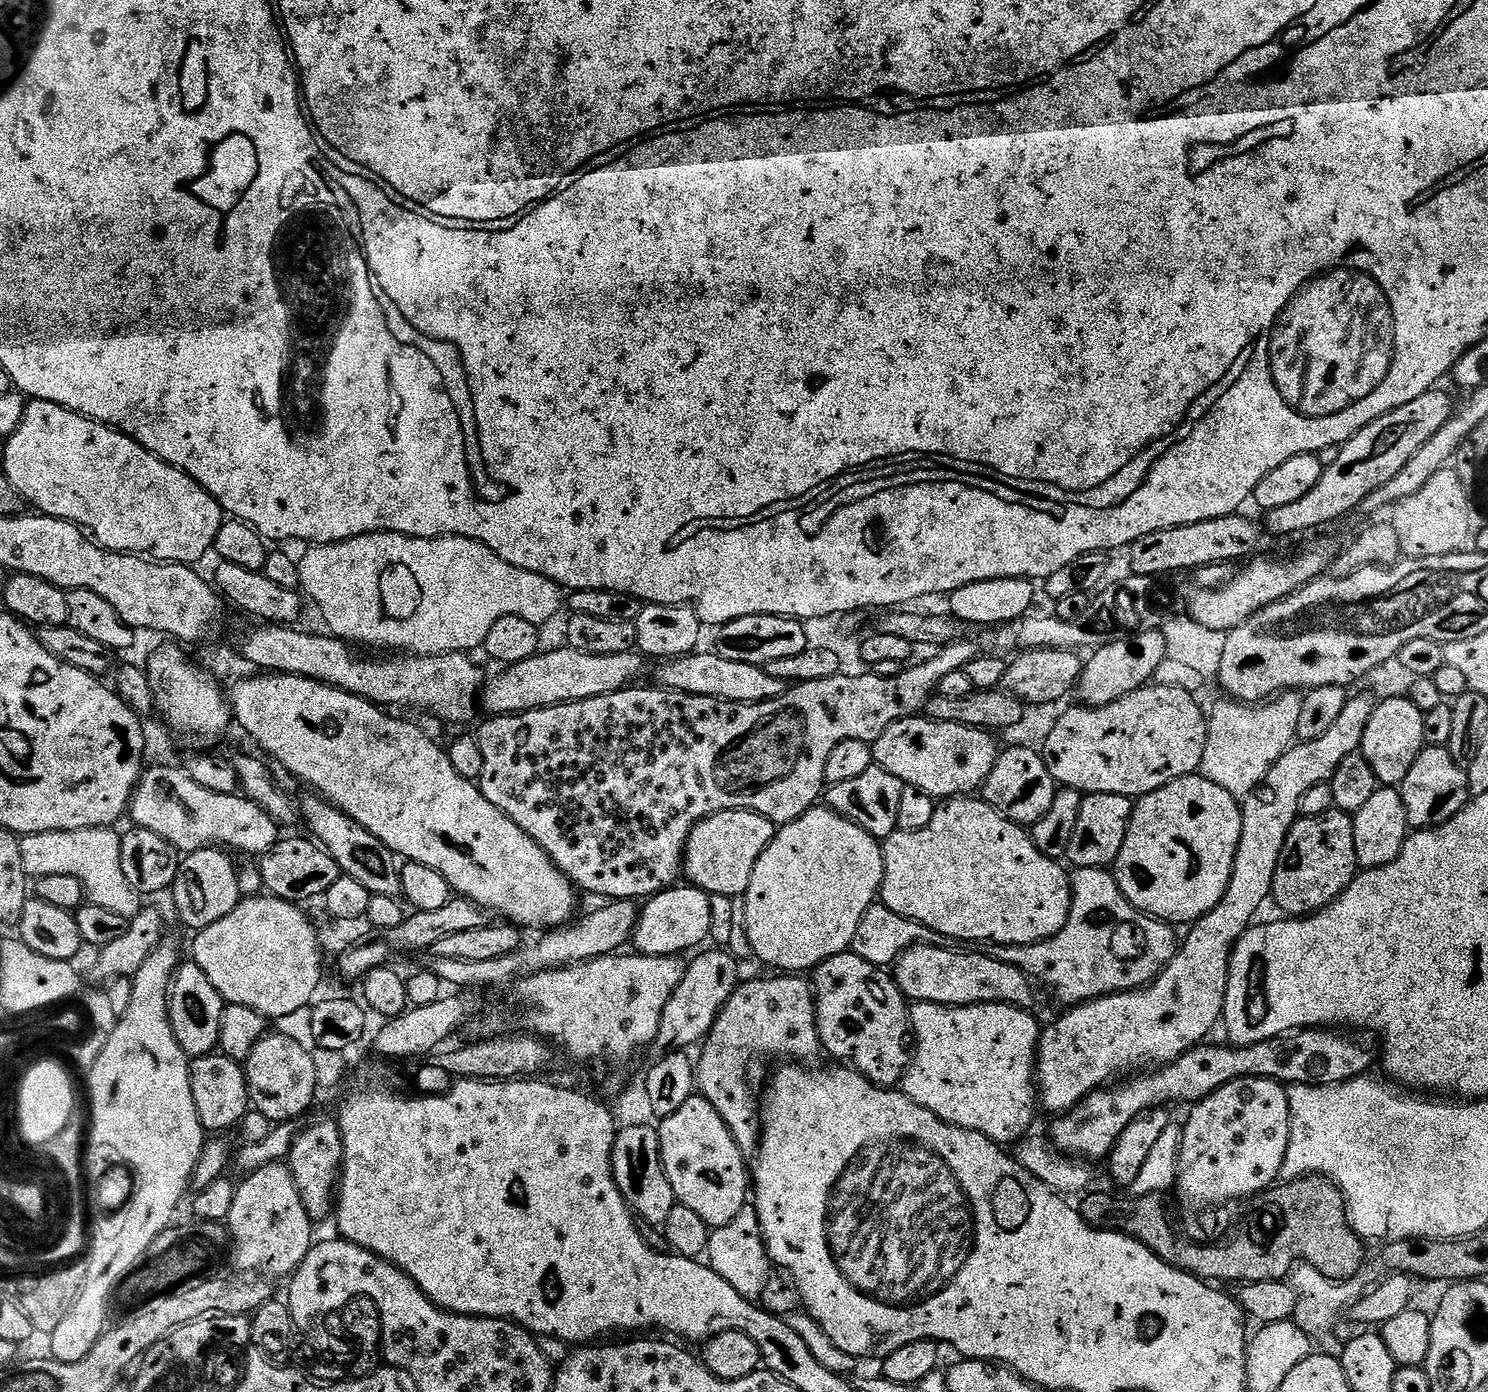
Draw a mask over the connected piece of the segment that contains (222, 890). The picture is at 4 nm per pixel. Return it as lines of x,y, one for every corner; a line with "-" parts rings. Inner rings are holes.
213,846
197,852
187,853
181,859
176,880
172,883
170,897
176,903
180,920
191,930
214,926
218,918
226,918
234,910
242,897
238,886
238,868
232,865
233,857
227,851

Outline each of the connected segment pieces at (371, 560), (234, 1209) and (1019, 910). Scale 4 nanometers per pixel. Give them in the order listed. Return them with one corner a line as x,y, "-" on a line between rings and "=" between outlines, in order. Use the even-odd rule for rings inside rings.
371,532
365,536
355,536
349,540
343,540
337,544
321,544
312,546
307,549
308,553
304,557
300,556
298,563
300,568
300,585
303,595
316,603
316,608
320,611
320,616
324,619
324,624
331,635
336,636
339,640
346,640
353,645
360,644
377,644
380,648
392,648
388,650
403,650
408,654
417,656
441,656
451,652
471,653
471,648
477,650
483,649
486,642
486,634
490,634
490,629
498,618
506,618
510,614
515,614
518,618
526,618
526,622
537,626
545,626
556,615
559,614
560,608
565,607
566,596
559,584
554,583
550,578
546,578
537,572
522,570
510,566
494,550
487,548
482,542
462,538
461,536
439,536
438,538
418,538
417,536
403,536
397,532
=
281,1162
245,1175
243,1179
239,1181
226,1221
232,1260
244,1274
259,1274
264,1278
291,1277
314,1243
314,1221
306,1214
306,1206
302,1206
292,1172
287,1163
=
952,798
941,803
926,830
897,830
883,841
882,851
884,883
879,899
894,914
926,925
937,937
977,940
987,946
1023,946
1048,940
1068,921
1072,909
1069,869
1053,857
1043,856
1021,825
1008,820
982,798

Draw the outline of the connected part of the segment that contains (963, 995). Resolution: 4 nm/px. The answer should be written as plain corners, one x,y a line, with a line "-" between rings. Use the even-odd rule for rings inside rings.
916,944
905,948
896,960
894,979
909,1001
946,1004
949,1008
964,1008
967,1004
1009,1004
1025,1010
1033,1007
1037,989
1022,969
996,960
991,954
951,952
948,948
939,948
938,944

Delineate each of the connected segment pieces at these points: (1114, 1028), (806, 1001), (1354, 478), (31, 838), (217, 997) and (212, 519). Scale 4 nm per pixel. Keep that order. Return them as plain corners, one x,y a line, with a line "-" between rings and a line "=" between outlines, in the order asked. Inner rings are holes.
1349,695
1346,706
1342,706
1338,722
1334,722
1334,726
1330,726
1330,730
1326,730
1322,738
1293,743
1292,747
1282,754
1282,758
1274,762
1264,783
1243,801
1240,813
1242,834
1226,894
1220,899
1220,904
1214,906
1214,910
1207,912
1201,920
1195,921
1187,929
1188,937
1185,938
1180,953
1176,957
1173,955
1166,966
1159,969
1151,984
1139,990
1117,992
1114,996
1102,996
1098,1000
1089,1000
1087,1004
1069,1007
1065,1016
1058,1017
1049,1028
1047,1025
1041,1031
1036,1078
1038,1100
1043,1111
1045,1108
1046,1111
1052,1112
1051,1114
1068,1112
1075,1104
1082,1103
1091,1092
1105,1087
1113,1079
1112,1075
1120,1078
1137,1070
1172,1064
1179,1056
1185,1056
1191,1048
1203,1045
1209,1039
1211,1027
1224,1014
1224,995
1228,989
1228,967
1232,961
1232,949
1240,941
1242,934
1253,927
1257,919
1256,911
1264,903
1269,903
1282,846
1286,846
1290,830
1297,820
1301,819
1302,794
1306,794
1310,786
1331,781
1342,758
1355,756
1360,752
1360,743
1366,734
1366,726
1370,726
1370,714
1374,714
1376,705
1377,701
1368,696
=
776,974
773,980
752,980
749,984
741,983
732,997
721,1009
720,1015
713,1023
708,1035
702,1041
699,1049
700,1060
695,1061
696,1087
699,1095
722,1114
722,1122
730,1130
734,1142
743,1150
745,1157
757,1155
762,1135
762,1120
758,1115
758,1092
752,1089
748,1075
759,1060
767,1056
785,1056
788,1062
812,1062
816,1055
821,1055
822,1045
816,1025
816,994
807,979
800,974
=
1435,388
1370,422
1345,444
1339,445
1337,456
1324,464
1324,472
1314,490
1286,506
1267,509
1269,530
1276,536
1300,536
1303,532
1324,528
1343,516
1351,517
1363,500
1370,498
1374,490
1386,486
1386,482
1390,482
1390,478
1394,478
1394,474
1398,474
1398,470
1402,470
1402,466
1406,466
1406,462
1410,462
1410,458
1414,458
1446,422
1450,422
1455,408
1455,402
1442,388
=
109,826
21,836
22,866
30,878
50,874
70,874
70,878
78,878
78,882
82,882
84,895
91,903
106,910
114,910
114,914
134,917
140,913
142,896
133,890
130,882
126,882
126,874
122,874
120,857
122,836
116,831
115,827
=
194,962
181,963
172,981
168,1013
174,1038
178,1038
178,1046
182,1046
182,1050
189,1058
207,1056
217,1051
225,1007
224,997
214,986
214,982
206,978
201,968
=
29,399
22,426
18,426
18,430
13,436
7,437
5,444
8,445
4,448
2,471
8,475
17,493
27,503
29,500
36,507
33,509
37,513
53,516
59,520
69,520
72,524
80,525
81,528
91,533
95,543
99,544
102,548
109,548
111,552
147,554
153,561
167,562
171,565
186,564
196,566
199,565
199,560
207,552
211,553
213,551
216,535
220,527
225,524
226,513
224,509
221,508
220,503
193,476
188,476
180,468
175,468
173,464
168,464
164,460
158,459
154,453
145,450
138,441
130,439
122,430
102,424
99,420
90,420
87,416
82,416
79,412
71,412
70,409
58,406
54,402

